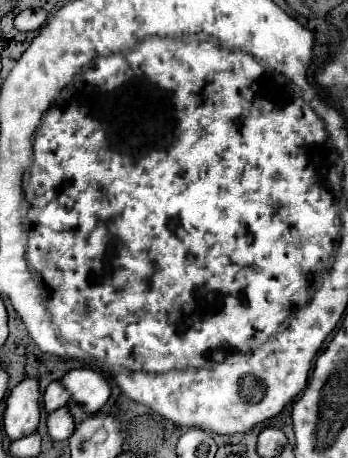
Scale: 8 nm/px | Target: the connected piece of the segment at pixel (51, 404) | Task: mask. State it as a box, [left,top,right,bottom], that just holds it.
[44,381,70,413]

